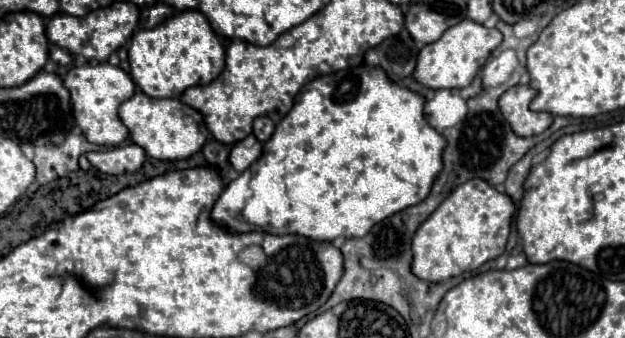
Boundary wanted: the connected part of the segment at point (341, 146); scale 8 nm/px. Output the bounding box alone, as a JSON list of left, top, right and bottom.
[210,67,444,241]

